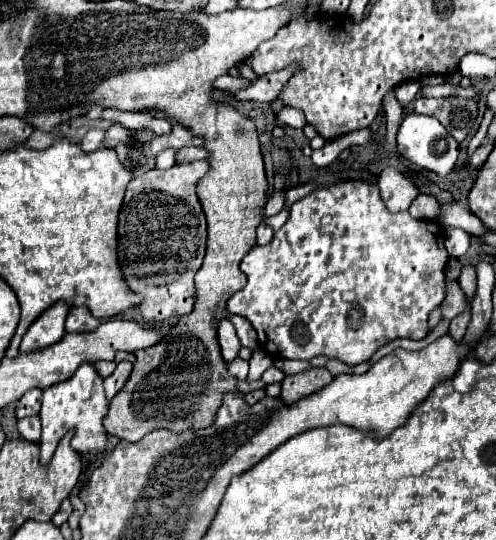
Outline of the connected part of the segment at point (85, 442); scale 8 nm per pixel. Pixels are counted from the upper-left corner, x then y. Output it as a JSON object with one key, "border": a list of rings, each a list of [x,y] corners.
{"border":[[[82,364],[76,374],[60,384],[54,384],[44,390],[42,398],[42,410],[40,410],[40,420],[42,420],[42,440],[40,440],[40,462],[46,466],[50,464],[54,450],[58,442],[64,438],[68,430],[74,430],[72,436],[72,448],[86,456],[90,462],[96,462],[98,456],[106,450],[106,430],[102,420],[108,414],[108,402],[104,396],[102,388],[104,378],[98,376],[92,364]]]}

